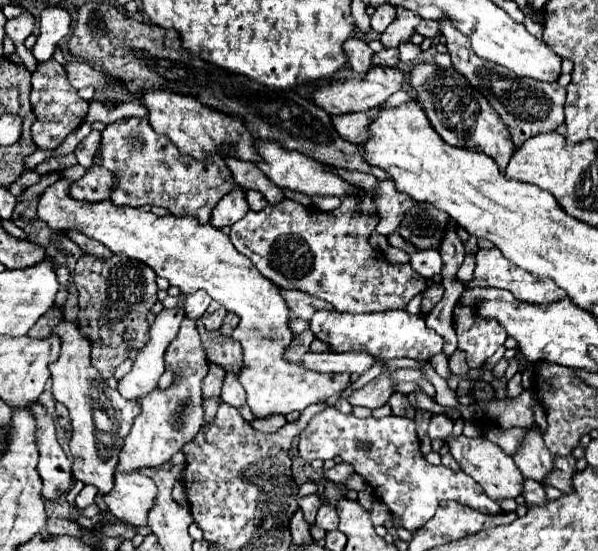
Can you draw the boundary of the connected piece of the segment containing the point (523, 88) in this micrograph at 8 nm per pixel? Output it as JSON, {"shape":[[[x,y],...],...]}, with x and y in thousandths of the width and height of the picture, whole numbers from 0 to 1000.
{"shape":[[[749,33],[732,36],[732,51],[736,62],[746,65],[746,87],[756,102],[756,120],[763,120],[763,127],[769,127],[769,134],[776,134],[776,142],[816,178],[816,185],[829,196],[829,203],[849,229],[856,258],[863,265],[873,265],[883,250],[903,240],[926,240],[943,221],[946,160],[940,160],[933,149],[900,149],[890,142],[870,142],[849,131],[843,120],[796,102],[786,87],[783,69],[769,54],[763,54]]]}

